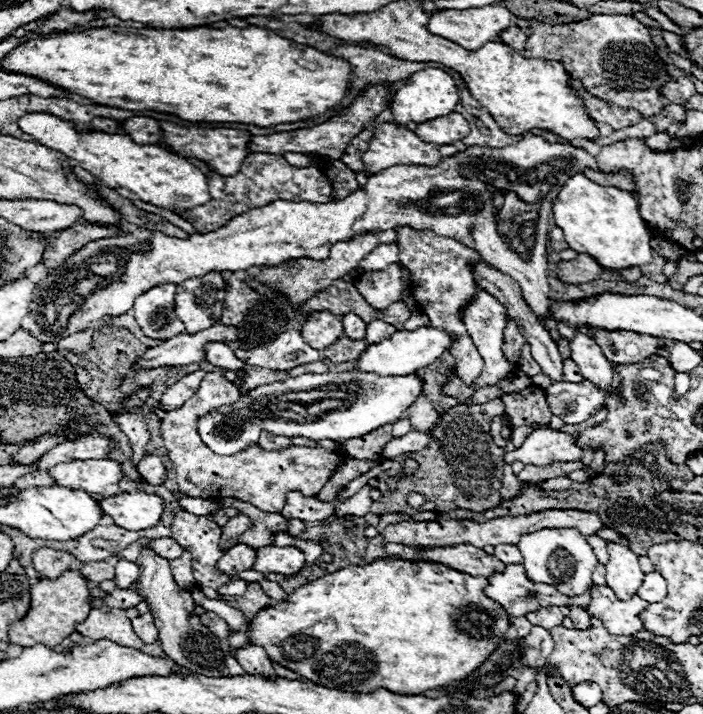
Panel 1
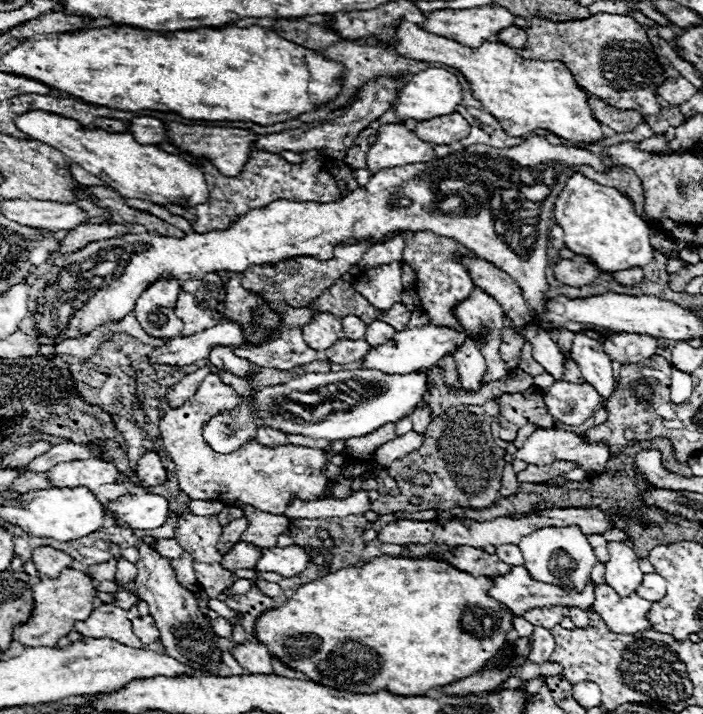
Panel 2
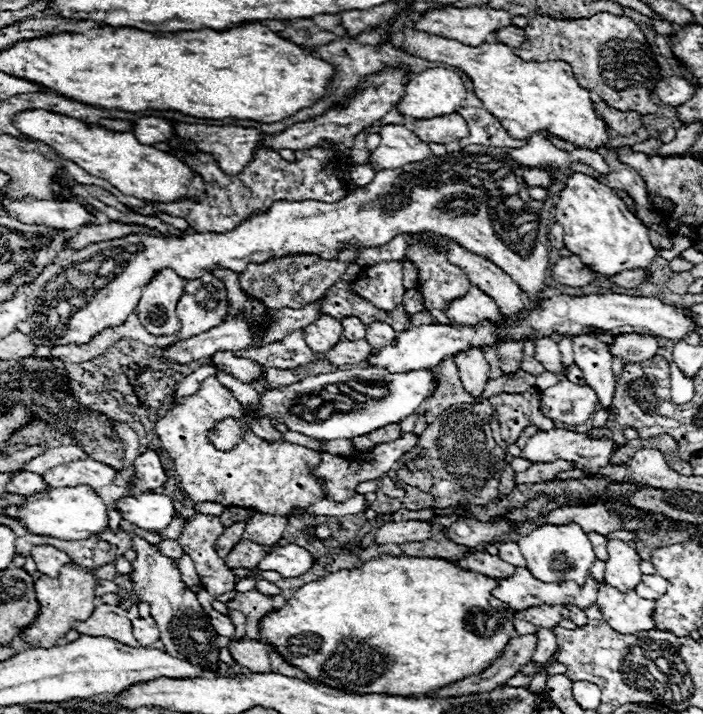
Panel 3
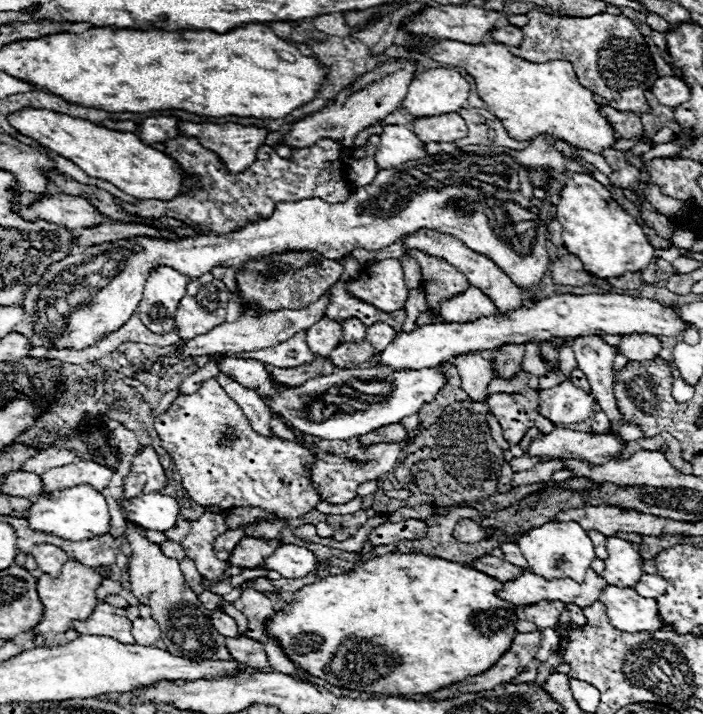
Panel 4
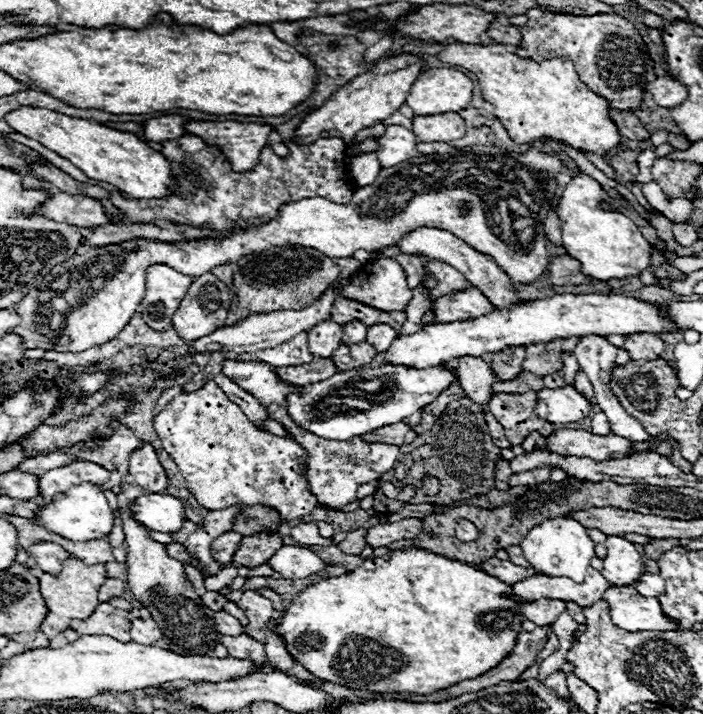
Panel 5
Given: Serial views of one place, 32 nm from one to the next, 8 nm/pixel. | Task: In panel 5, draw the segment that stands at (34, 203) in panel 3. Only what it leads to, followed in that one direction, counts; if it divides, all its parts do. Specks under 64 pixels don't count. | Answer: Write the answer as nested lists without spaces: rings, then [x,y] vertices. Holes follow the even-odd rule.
[[[64,192],[52,194],[50,200],[38,206],[38,214],[54,222],[64,222],[68,226],[84,226],[84,228],[102,226],[106,222],[124,222],[122,218],[112,218],[104,214],[100,202],[86,196],[70,196]]]

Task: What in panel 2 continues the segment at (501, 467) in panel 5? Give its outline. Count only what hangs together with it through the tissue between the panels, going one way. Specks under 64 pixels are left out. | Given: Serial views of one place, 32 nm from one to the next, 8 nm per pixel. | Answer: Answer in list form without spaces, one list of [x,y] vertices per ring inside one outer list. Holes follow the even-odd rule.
[[[506,464],[506,466],[504,466],[504,474],[502,474],[502,488],[500,488],[500,494],[508,498],[508,496],[516,494],[518,486],[520,486],[520,484],[518,484],[518,480],[516,480],[516,474],[514,474],[512,466]]]

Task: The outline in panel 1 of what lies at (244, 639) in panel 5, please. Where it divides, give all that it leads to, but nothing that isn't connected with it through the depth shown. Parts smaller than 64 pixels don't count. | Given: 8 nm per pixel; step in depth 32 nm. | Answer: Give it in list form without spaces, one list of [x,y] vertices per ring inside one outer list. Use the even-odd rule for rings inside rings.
[[[244,646],[236,652],[236,660],[240,666],[252,674],[252,676],[264,676],[264,678],[278,678],[274,664],[270,662],[266,650],[262,646]]]

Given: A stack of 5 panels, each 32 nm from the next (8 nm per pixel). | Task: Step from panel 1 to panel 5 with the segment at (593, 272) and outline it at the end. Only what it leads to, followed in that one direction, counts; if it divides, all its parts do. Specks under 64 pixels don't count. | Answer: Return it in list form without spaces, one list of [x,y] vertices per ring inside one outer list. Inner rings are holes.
[[[568,254],[552,258],[548,270],[550,270],[552,284],[556,284],[556,286],[566,286],[566,284],[580,286],[580,284],[590,282],[590,278],[580,272],[580,262],[576,258],[570,258]]]

